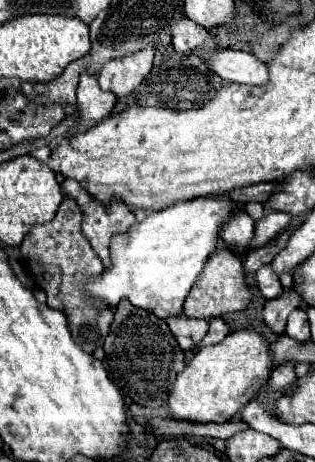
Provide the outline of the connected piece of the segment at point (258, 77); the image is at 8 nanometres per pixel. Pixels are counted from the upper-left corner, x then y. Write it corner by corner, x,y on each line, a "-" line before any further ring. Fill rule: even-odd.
215,49
209,55
209,69
227,83
263,85
267,81
267,65
245,51

